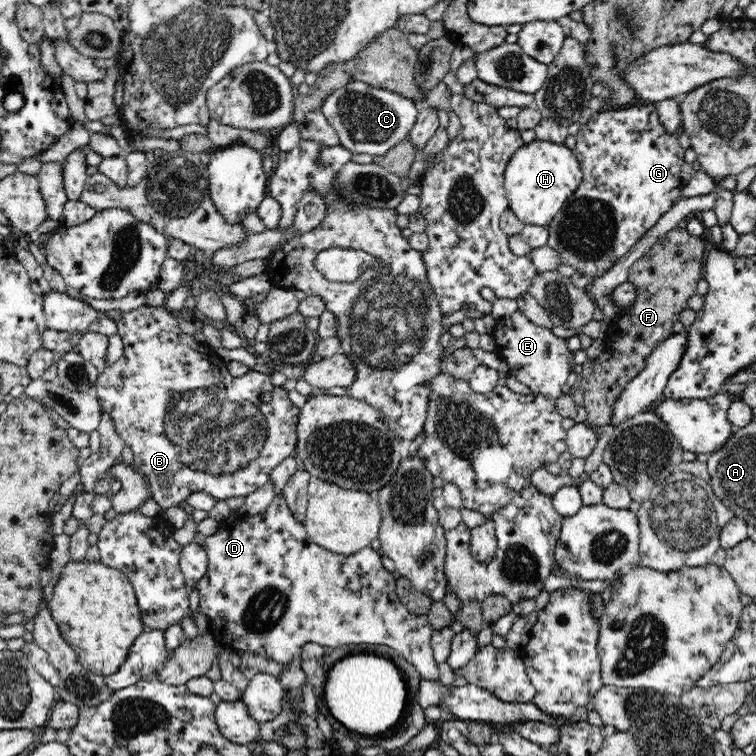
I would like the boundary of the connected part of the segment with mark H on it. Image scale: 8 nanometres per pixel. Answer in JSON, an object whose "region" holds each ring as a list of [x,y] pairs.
{"region":[[[536,139],[510,156],[504,170],[503,187],[510,210],[525,225],[548,226],[579,187],[582,176],[579,160],[573,150],[563,142]]]}

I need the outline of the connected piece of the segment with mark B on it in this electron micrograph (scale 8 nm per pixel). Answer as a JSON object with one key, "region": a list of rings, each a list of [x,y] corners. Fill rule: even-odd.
{"region":[[[145,304],[142,307],[132,309],[120,317],[116,328],[116,334],[120,336],[122,343],[124,343],[123,356],[112,366],[104,368],[103,372],[98,376],[93,392],[97,394],[104,413],[111,417],[116,432],[122,437],[126,446],[130,446],[133,450],[134,460],[132,466],[147,480],[149,497],[158,503],[162,510],[165,511],[175,506],[184,505],[188,496],[191,496],[194,492],[204,492],[216,498],[217,501],[224,502],[228,498],[240,496],[245,498],[248,494],[258,490],[258,488],[262,488],[264,484],[268,484],[270,473],[276,464],[280,464],[284,458],[294,456],[298,440],[296,431],[300,410],[292,404],[285,389],[272,384],[271,375],[254,372],[252,369],[243,376],[232,376],[232,374],[229,374],[226,364],[219,359],[218,354],[213,350],[209,350],[209,346],[206,343],[197,342],[193,336],[184,334],[178,327],[178,319],[175,317],[174,312],[163,305],[150,306]],[[264,391],[272,394],[270,404],[259,404],[258,397]]]}

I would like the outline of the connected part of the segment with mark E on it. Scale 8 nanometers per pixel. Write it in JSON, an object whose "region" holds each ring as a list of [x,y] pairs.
{"region":[[[519,310],[497,321],[492,334],[496,337],[496,354],[506,362],[510,374],[528,386],[533,394],[554,399],[564,394],[572,366],[568,360],[569,347],[566,339],[558,338],[551,328],[530,322]]]}

